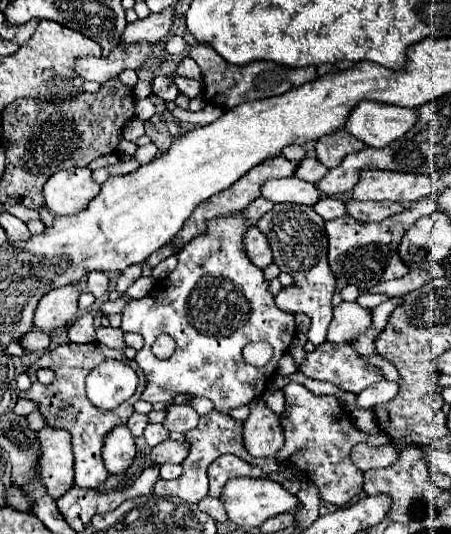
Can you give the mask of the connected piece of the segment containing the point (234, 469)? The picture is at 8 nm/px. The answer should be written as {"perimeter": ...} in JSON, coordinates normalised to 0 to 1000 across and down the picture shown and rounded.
{"perimeter":[[[490,852],[463,875],[463,927],[486,931],[503,897],[512,893],[592,893],[574,875],[552,871],[525,852]]]}

